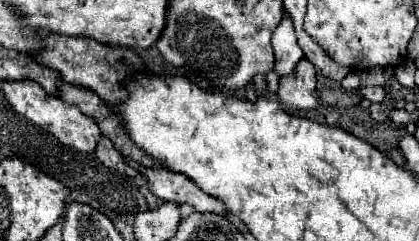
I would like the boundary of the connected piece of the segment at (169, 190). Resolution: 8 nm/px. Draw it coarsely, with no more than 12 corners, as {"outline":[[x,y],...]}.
{"outline":[[138,168],[150,190],[198,212],[230,216],[220,198],[204,194],[184,174]]}

